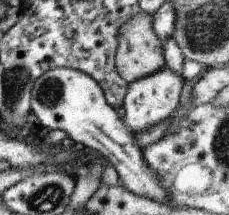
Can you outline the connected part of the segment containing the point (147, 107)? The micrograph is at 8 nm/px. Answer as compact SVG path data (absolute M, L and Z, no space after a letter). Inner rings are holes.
M164 66L152 75L137 79L127 84L127 90L123 99L125 124L136 134L155 126L166 119L181 103L181 91L185 85L185 79Z

